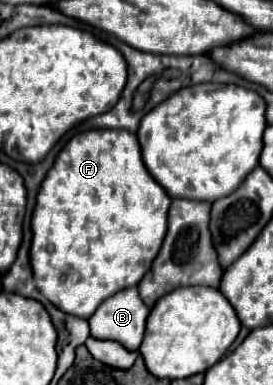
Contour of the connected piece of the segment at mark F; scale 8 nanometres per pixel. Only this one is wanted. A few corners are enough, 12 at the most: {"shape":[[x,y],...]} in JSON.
{"shape":[[77,133],[36,194],[30,266],[90,318],[136,286],[172,198],[136,134]]}

